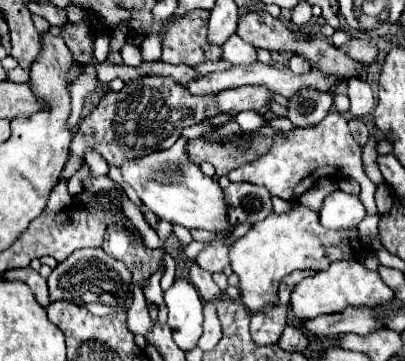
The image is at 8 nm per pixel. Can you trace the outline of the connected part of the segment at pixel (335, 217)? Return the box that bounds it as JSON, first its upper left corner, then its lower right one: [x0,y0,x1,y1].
[319,189,367,229]

